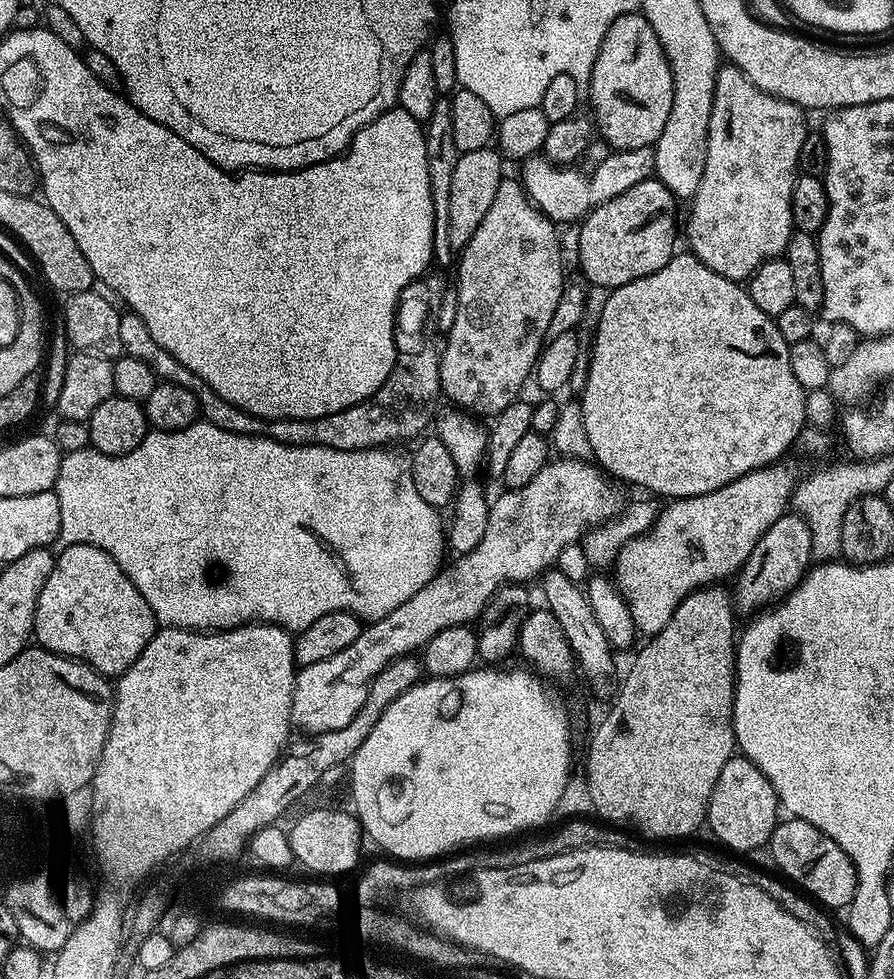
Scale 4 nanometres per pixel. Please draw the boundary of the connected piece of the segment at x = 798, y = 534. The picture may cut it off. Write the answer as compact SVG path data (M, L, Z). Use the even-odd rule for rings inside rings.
M786 514L778 518L778 522L774 522L774 526L770 526L762 538L758 538L758 546L754 546L750 558L746 558L743 568L735 577L735 607L741 613L756 614L765 606L779 601L797 588L813 560L811 526L797 514Z

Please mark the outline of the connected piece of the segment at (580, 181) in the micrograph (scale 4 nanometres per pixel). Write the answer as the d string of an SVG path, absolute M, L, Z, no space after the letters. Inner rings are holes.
M635 148L625 152L616 150L608 155L612 156L606 157L587 176L586 173L579 172L579 167L553 164L547 156L537 154L523 161L521 168L524 169L518 173L518 179L536 209L553 224L563 226L571 220L580 222L598 205L610 202L610 198L618 198L618 194L626 194L630 186L638 186L638 182L649 179L655 173L656 154L652 148Z

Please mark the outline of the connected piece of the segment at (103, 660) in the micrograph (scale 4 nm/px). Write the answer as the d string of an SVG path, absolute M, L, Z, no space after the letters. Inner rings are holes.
M75 544L56 556L54 570L38 594L34 640L39 647L82 660L103 676L118 678L146 650L157 630L154 610L110 554L92 544Z

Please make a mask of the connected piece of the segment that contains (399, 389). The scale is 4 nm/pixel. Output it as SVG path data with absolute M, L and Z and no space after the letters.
M431 276L412 280L399 295L395 314L395 348L399 355L392 367L390 378L370 399L350 406L346 410L338 410L338 414L326 414L322 418L290 418L289 420L273 420L271 422L251 416L238 406L226 402L198 374L186 370L182 362L174 354L162 350L158 342L147 328L146 322L138 314L125 311L118 322L118 334L122 337L124 352L141 362L146 362L150 370L156 372L161 381L186 386L198 398L203 419L222 430L230 430L247 436L269 436L290 446L326 446L334 450L366 450L367 448L384 448L396 446L399 440L415 441L421 434L429 431L434 417L437 415L436 399L441 399L440 390L440 358L437 347L426 332L439 308L443 289L439 282Z

